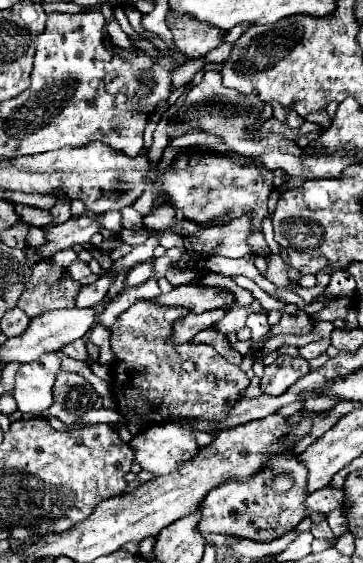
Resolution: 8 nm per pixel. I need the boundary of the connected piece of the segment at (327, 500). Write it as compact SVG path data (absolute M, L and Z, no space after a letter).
M326 486L326 488L320 488L318 492L312 492L306 500L306 514L310 516L312 512L332 512L336 508L342 508L344 504L344 490L342 488L336 488L336 486Z

